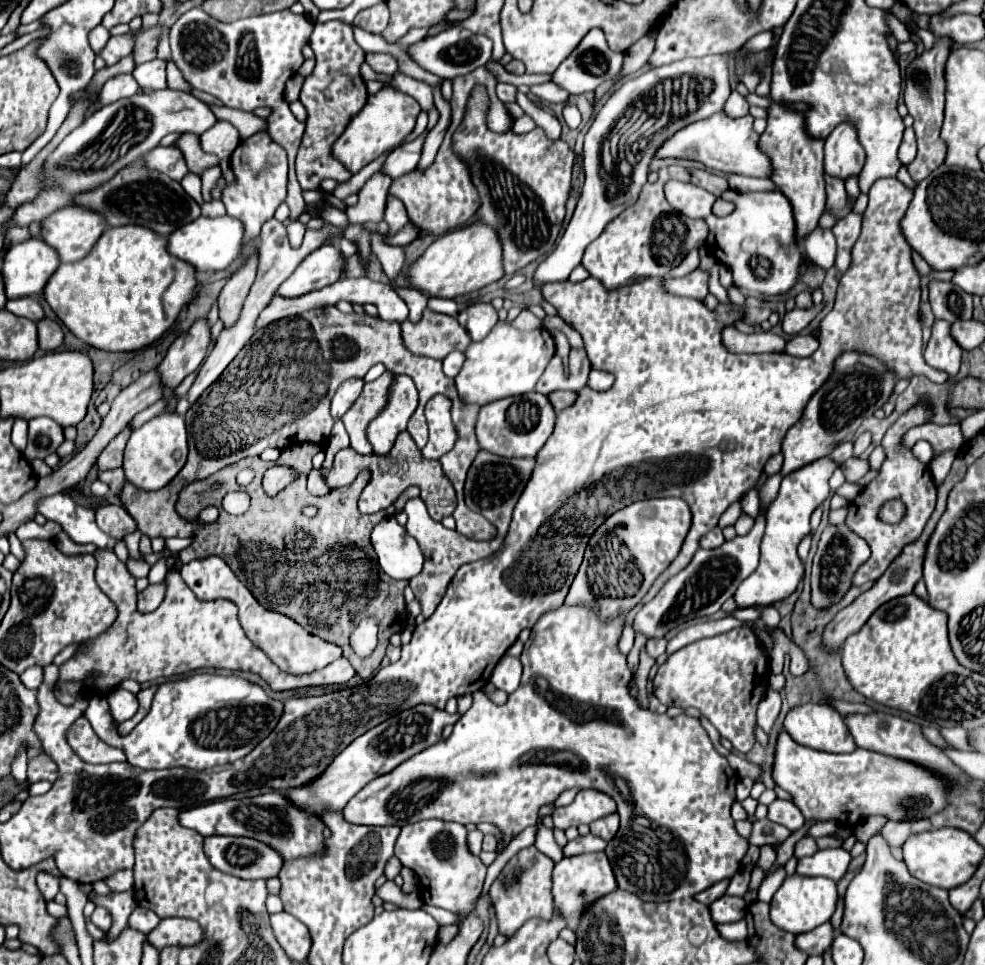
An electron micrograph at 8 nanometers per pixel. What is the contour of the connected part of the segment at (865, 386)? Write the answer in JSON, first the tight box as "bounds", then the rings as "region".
{"bounds":[760,354,896,512],"region":[[[842,354],[842,362],[836,360],[834,372],[830,380],[812,396],[808,402],[802,420],[786,432],[782,442],[782,454],[784,454],[784,466],[782,472],[768,476],[764,484],[760,486],[760,506],[762,512],[766,512],[768,504],[778,494],[782,478],[818,458],[828,456],[840,442],[846,442],[848,438],[854,438],[854,432],[862,424],[864,418],[872,416],[874,410],[882,408],[894,388],[896,378],[874,358],[862,358],[856,354]]]}

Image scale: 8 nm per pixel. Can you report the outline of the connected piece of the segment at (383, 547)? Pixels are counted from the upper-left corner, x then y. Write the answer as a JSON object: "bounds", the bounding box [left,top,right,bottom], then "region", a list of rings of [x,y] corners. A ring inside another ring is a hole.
{"bounds":[372,516,425,580],"region":[[[394,516],[384,518],[372,530],[372,546],[382,570],[390,578],[410,580],[422,571],[425,559],[418,542],[396,522]]]}

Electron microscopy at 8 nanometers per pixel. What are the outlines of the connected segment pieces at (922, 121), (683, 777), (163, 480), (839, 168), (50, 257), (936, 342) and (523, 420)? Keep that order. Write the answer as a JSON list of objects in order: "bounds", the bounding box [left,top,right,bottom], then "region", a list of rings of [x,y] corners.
[{"bounds":[904,36,954,182],"region":[[[936,36],[934,46],[922,52],[920,56],[916,56],[906,66],[904,104],[908,108],[908,114],[914,118],[914,132],[918,140],[918,156],[906,168],[914,182],[920,182],[926,176],[930,176],[930,172],[934,172],[946,158],[946,142],[940,138],[940,128],[942,128],[942,118],[944,118],[944,90],[946,90],[944,70],[946,70],[946,60],[950,56],[952,46],[954,46],[954,40]]]},{"bounds":[342,606,748,902],"region":[[[560,606],[556,612],[546,612],[540,620],[538,620],[538,624],[532,628],[532,634],[530,634],[530,640],[528,640],[528,644],[524,646],[524,652],[522,652],[522,658],[520,658],[520,662],[523,665],[523,672],[522,672],[522,684],[520,684],[520,688],[514,692],[514,694],[510,694],[508,696],[508,702],[504,704],[504,706],[496,706],[494,702],[484,694],[482,690],[477,691],[472,694],[473,702],[470,707],[470,710],[454,724],[454,732],[450,734],[450,738],[448,740],[440,740],[438,744],[434,744],[434,746],[430,746],[430,748],[426,748],[426,750],[422,750],[418,756],[412,756],[410,760],[406,760],[406,762],[402,762],[398,768],[394,768],[392,772],[388,772],[386,776],[378,776],[378,778],[374,778],[370,784],[366,784],[348,804],[346,804],[346,808],[342,810],[344,812],[344,818],[348,820],[348,822],[352,822],[352,824],[372,824],[372,826],[388,826],[388,824],[398,824],[398,826],[406,826],[406,824],[414,824],[414,822],[418,822],[418,820],[428,820],[428,818],[440,818],[440,820],[454,820],[454,822],[460,822],[460,824],[478,824],[478,822],[492,822],[492,824],[496,824],[500,830],[502,830],[502,834],[504,834],[504,840],[506,840],[506,844],[518,834],[518,832],[522,832],[526,826],[534,826],[536,822],[538,822],[538,810],[540,810],[540,806],[544,806],[544,804],[552,804],[564,790],[570,790],[570,788],[594,788],[594,790],[600,790],[600,792],[604,792],[604,794],[608,794],[610,798],[614,798],[616,800],[616,804],[618,804],[618,814],[620,814],[620,830],[618,830],[618,834],[608,842],[608,846],[606,846],[606,856],[608,856],[608,860],[610,860],[610,864],[612,864],[612,870],[614,870],[614,876],[616,876],[616,880],[618,880],[618,886],[622,888],[622,890],[626,890],[626,892],[632,892],[632,894],[636,894],[638,898],[642,898],[642,900],[646,900],[646,902],[662,902],[662,900],[676,900],[676,898],[686,898],[686,896],[694,896],[694,894],[698,894],[698,892],[702,892],[702,890],[706,890],[706,888],[710,888],[710,886],[714,886],[716,882],[720,882],[720,880],[728,880],[728,878],[732,878],[740,868],[742,868],[742,858],[746,856],[746,852],[748,852],[748,840],[746,838],[742,838],[738,832],[736,832],[736,828],[734,828],[734,820],[732,820],[732,816],[730,816],[730,806],[732,806],[732,802],[736,800],[736,794],[734,794],[734,786],[736,786],[736,772],[728,766],[728,760],[726,758],[722,758],[716,750],[714,750],[714,746],[712,746],[712,742],[710,742],[710,738],[708,738],[708,734],[706,734],[706,730],[702,728],[702,724],[700,724],[700,720],[696,720],[696,718],[690,718],[690,716],[686,716],[686,714],[680,714],[680,716],[676,716],[676,718],[670,718],[670,716],[666,716],[666,714],[654,714],[654,712],[650,712],[650,710],[642,710],[640,706],[638,706],[638,702],[636,702],[636,698],[634,696],[630,696],[630,690],[628,690],[628,682],[630,682],[630,678],[632,678],[632,672],[628,670],[628,666],[626,666],[626,656],[622,656],[620,652],[618,652],[618,638],[620,638],[620,632],[622,632],[622,622],[624,622],[624,616],[626,616],[626,612],[622,612],[618,618],[614,618],[614,620],[610,620],[610,622],[600,622],[598,620],[598,616],[596,616],[596,610],[594,608],[590,608],[590,606],[578,606],[578,608],[572,608],[572,606]]]},{"bounds":[122,412,188,490],"region":[[[164,412],[152,418],[150,422],[146,422],[144,426],[140,426],[138,430],[134,430],[124,450],[122,468],[126,474],[126,482],[142,490],[160,490],[166,484],[170,484],[170,480],[174,480],[176,474],[186,464],[186,456],[188,456],[186,438],[188,432],[186,432],[184,418],[176,412]]]},{"bounds":[824,124,866,180],"region":[[[838,124],[830,132],[830,136],[826,138],[826,144],[824,144],[824,170],[826,170],[826,174],[846,180],[848,176],[860,174],[864,160],[866,160],[866,152],[864,152],[862,144],[858,144],[858,134],[854,132],[854,124]]]},{"bounds":[4,238,60,298],"region":[[[30,238],[22,244],[10,246],[4,256],[4,284],[8,298],[22,298],[42,294],[50,276],[58,270],[60,260],[50,244],[42,238]]]},{"bounds":[924,320,964,376],"region":[[[934,320],[932,338],[924,352],[926,364],[944,370],[950,376],[956,376],[960,370],[962,352],[964,350],[958,348],[958,344],[954,344],[954,338],[950,336],[950,324],[946,324],[946,320]]]},{"bounds":[476,392,554,458],"region":[[[530,392],[522,396],[510,396],[496,402],[490,402],[480,408],[476,422],[476,436],[480,448],[504,456],[504,458],[534,458],[542,444],[552,436],[554,430],[554,406],[546,394]]]}]

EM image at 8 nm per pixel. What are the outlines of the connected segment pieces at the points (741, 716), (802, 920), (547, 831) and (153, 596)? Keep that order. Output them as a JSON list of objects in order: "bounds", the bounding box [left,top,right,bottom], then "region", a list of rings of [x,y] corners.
[{"bounds":[654,628,768,754],"region":[[[736,628],[728,634],[692,642],[668,656],[654,676],[654,696],[666,706],[698,708],[720,736],[732,742],[736,752],[746,754],[756,742],[756,710],[766,696],[768,674],[768,656],[756,634],[750,628]]]},{"bounds":[770,876,838,934],"region":[[[790,876],[784,880],[784,884],[778,888],[770,902],[770,920],[792,934],[802,934],[810,932],[816,926],[828,922],[836,910],[838,902],[838,892],[836,892],[836,882],[830,878],[806,878],[806,876]]]},{"bounds":[534,824,564,862],"region":[[[536,824],[536,842],[534,846],[544,852],[546,856],[550,856],[554,862],[560,862],[564,858],[562,854],[562,848],[554,842],[554,836],[552,836],[552,828],[546,828],[544,824]]]},{"bounds":[138,584,166,612],"region":[[[166,584],[148,586],[144,592],[138,594],[138,610],[140,612],[144,612],[146,608],[156,610],[160,606],[160,602],[164,600],[164,592],[166,592]]]}]

